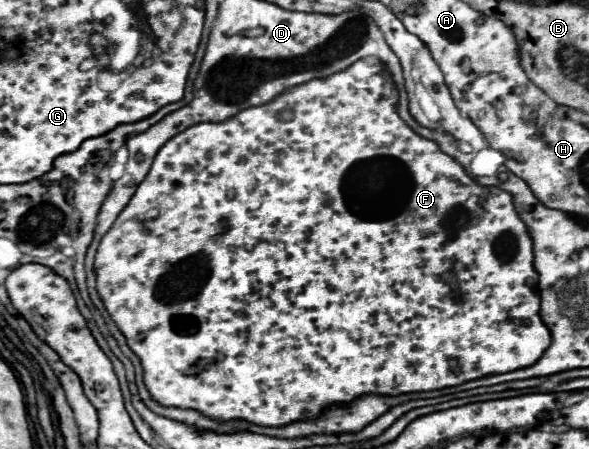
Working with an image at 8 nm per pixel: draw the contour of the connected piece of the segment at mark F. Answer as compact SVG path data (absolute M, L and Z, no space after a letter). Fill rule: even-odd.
M359 61L359 63L353 63L349 69L345 69L341 73L335 73L335 75L331 75L327 79L315 79L315 81L309 81L305 85L293 87L291 91L279 95L271 103L265 103L261 107L249 107L249 109L237 113L235 117L231 117L231 119L227 119L223 123L199 123L199 125L193 125L193 127L181 131L179 135L175 135L173 139L169 139L159 149L155 161L151 165L151 175L147 175L137 185L135 195L131 197L127 207L119 213L119 217L115 219L109 233L101 239L101 245L99 245L97 255L95 255L97 291L99 291L101 299L103 299L109 315L113 317L117 327L127 337L127 345L133 349L135 355L139 355L139 359L143 363L143 371L145 371L147 389L151 391L151 397L157 403L169 405L169 407L195 407L197 411L203 411L203 415L213 417L213 419L223 419L223 421L227 421L227 419L245 419L245 421L251 421L251 423L257 423L257 425L279 427L279 425L287 425L287 423L293 423L293 421L299 421L299 419L315 419L331 403L349 403L351 399L355 399L359 395L369 395L369 393L375 393L375 395L401 395L401 393L433 391L443 389L443 387L453 387L453 385L461 385L465 381L479 379L479 377L485 377L485 375L507 373L507 371L513 371L513 369L529 367L543 355L543 351L551 343L551 333L549 333L549 329L543 325L543 321L539 317L539 289L537 289L537 271L533 267L531 237L529 237L529 233L525 229L525 223L515 213L511 195L505 193L499 187L481 187L479 183L475 183L455 159L451 159L449 155L445 155L437 147L435 141L427 141L427 139L415 135L401 121L395 107L397 107L397 89L393 85L391 75L385 71L385 67L383 65L367 65L365 61ZM123 219L137 219L137 227L135 229L123 229L123 225L121 225Z

